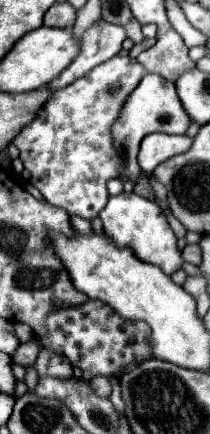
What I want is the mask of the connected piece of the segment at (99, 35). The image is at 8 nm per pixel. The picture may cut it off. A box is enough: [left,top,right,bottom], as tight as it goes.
[46,22,126,90]

